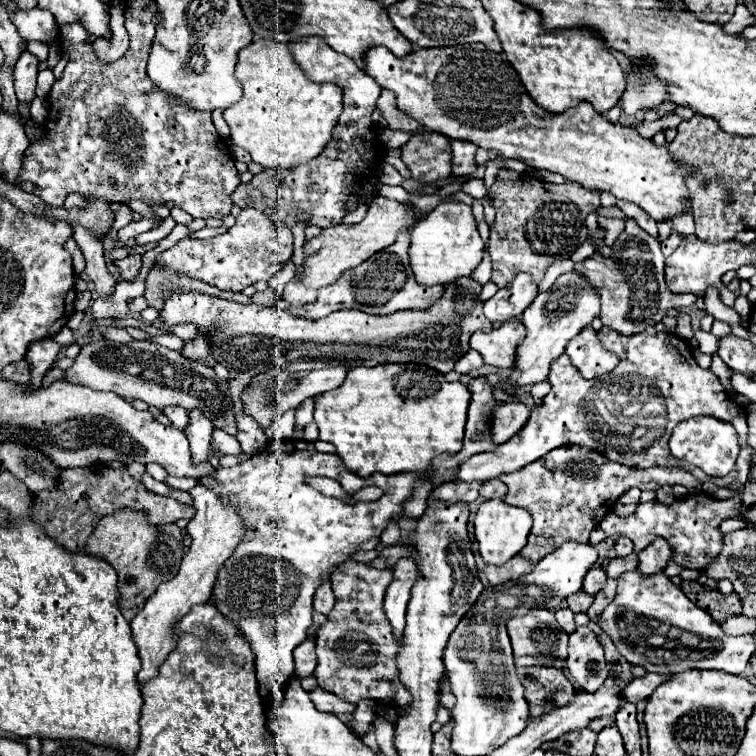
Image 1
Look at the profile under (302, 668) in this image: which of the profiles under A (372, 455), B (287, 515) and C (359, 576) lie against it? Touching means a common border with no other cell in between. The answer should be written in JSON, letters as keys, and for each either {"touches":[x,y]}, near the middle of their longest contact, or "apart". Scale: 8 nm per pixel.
{"A":"apart","B":{"touches":[292,658]},"C":{"touches":[315,657]}}

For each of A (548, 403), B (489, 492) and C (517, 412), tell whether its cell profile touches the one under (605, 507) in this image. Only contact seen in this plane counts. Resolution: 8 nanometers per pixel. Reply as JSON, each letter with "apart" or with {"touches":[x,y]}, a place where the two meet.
{"A":{"touches":[608,459]},"B":{"touches":[505,484]},"C":"apart"}

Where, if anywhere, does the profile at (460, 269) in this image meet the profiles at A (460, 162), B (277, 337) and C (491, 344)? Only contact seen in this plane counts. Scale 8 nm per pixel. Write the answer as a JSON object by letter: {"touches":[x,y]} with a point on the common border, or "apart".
{"A":"apart","B":{"touches":[453,281]},"C":"apart"}

